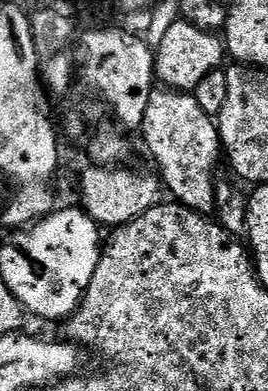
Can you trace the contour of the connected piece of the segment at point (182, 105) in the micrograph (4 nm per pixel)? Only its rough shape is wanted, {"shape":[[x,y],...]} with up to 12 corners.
{"shape":[[159,86],[140,134],[165,190],[209,216],[218,124]]}

